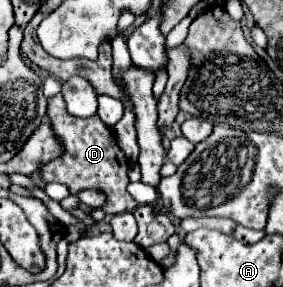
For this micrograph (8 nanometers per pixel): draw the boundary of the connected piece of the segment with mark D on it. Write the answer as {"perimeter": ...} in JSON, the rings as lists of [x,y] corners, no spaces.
{"perimeter":[[[61,94],[49,98],[47,116],[49,116],[49,124],[53,128],[57,140],[61,140],[63,154],[57,160],[51,160],[49,164],[43,164],[39,168],[41,180],[47,184],[49,182],[65,184],[71,194],[79,194],[81,190],[103,192],[107,196],[107,204],[103,208],[107,214],[133,212],[137,208],[137,202],[127,192],[127,184],[129,184],[127,168],[129,168],[129,164],[127,164],[127,158],[121,152],[121,148],[117,146],[111,128],[107,124],[103,124],[97,114],[91,118],[69,116],[69,112],[65,110],[65,102],[63,102]]]}

